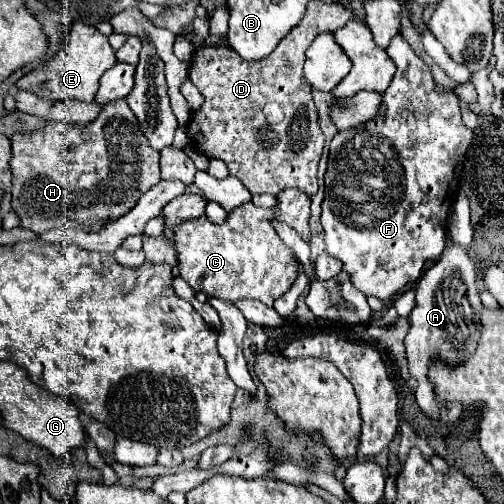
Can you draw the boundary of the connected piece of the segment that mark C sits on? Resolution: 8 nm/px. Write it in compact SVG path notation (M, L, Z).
M288 188L284 192L280 192L278 202L274 208L258 208L252 202L246 202L238 208L234 208L232 212L228 212L228 218L222 224L214 224L210 222L206 216L200 218L192 218L188 222L180 222L180 226L176 226L174 230L174 246L176 246L176 262L180 268L180 276L198 292L206 292L212 298L220 298L224 302L240 302L244 298L250 300L258 300L266 306L272 306L276 298L280 298L282 294L286 294L294 280L298 278L298 262L292 254L290 248L284 246L284 242L278 238L272 222L280 220L284 224L288 224L290 228L294 228L300 238L304 242L310 242L310 198L308 194L296 190L296 188Z

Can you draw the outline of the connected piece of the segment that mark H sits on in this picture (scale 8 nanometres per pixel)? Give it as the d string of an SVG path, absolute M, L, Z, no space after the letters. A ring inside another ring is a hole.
M126 100L108 102L102 108L96 122L88 126L68 126L66 122L46 122L44 128L32 130L32 134L14 134L12 138L12 160L10 168L14 174L12 188L12 210L20 216L22 228L36 234L70 226L78 230L98 230L104 222L114 222L132 206L138 198L160 182L160 154L148 146L148 138L140 134L136 116L132 114Z

